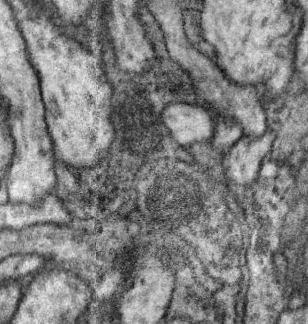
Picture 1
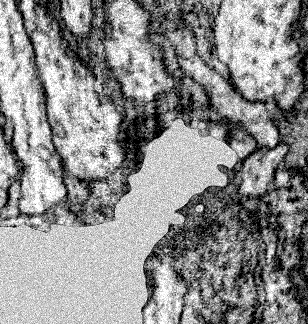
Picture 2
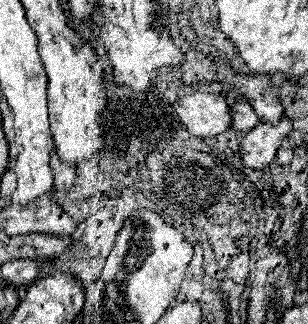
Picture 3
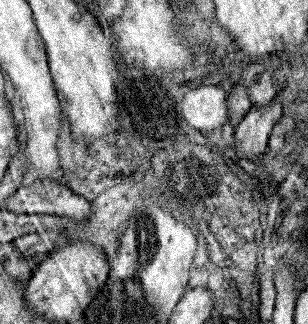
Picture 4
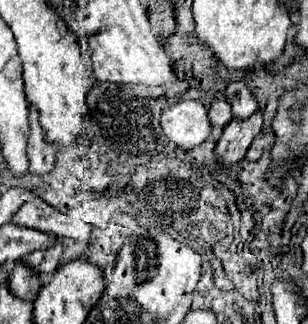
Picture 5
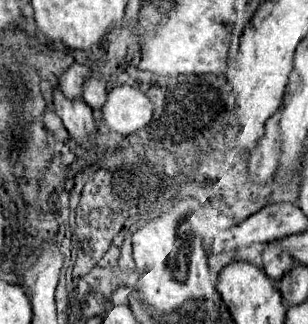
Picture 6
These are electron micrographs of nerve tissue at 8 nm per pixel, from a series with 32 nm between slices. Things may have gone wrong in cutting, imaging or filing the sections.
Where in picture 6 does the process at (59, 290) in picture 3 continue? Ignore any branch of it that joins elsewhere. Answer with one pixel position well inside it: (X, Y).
(256, 306)

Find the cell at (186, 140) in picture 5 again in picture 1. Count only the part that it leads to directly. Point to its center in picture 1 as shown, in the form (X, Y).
(187, 123)

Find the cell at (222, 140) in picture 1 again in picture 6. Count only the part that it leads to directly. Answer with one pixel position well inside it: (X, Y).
(94, 91)

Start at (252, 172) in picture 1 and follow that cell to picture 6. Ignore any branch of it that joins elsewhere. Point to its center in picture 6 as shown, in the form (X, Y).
(75, 115)

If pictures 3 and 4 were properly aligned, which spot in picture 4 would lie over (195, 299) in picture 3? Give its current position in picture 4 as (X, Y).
(202, 288)

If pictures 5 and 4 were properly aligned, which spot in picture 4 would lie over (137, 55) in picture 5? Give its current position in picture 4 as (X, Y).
(160, 43)

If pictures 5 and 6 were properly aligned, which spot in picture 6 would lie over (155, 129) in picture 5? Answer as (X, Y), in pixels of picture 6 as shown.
(159, 116)

